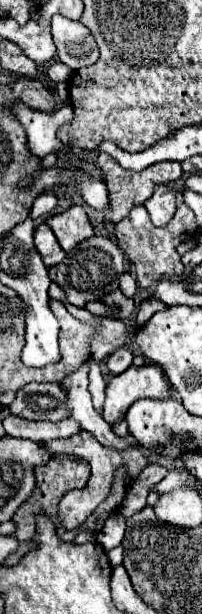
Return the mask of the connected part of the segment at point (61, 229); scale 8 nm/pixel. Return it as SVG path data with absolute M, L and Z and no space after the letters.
M71 206L67 212L51 216L47 220L47 224L55 232L59 244L65 252L69 252L79 242L95 236L95 230L93 230L83 206Z

